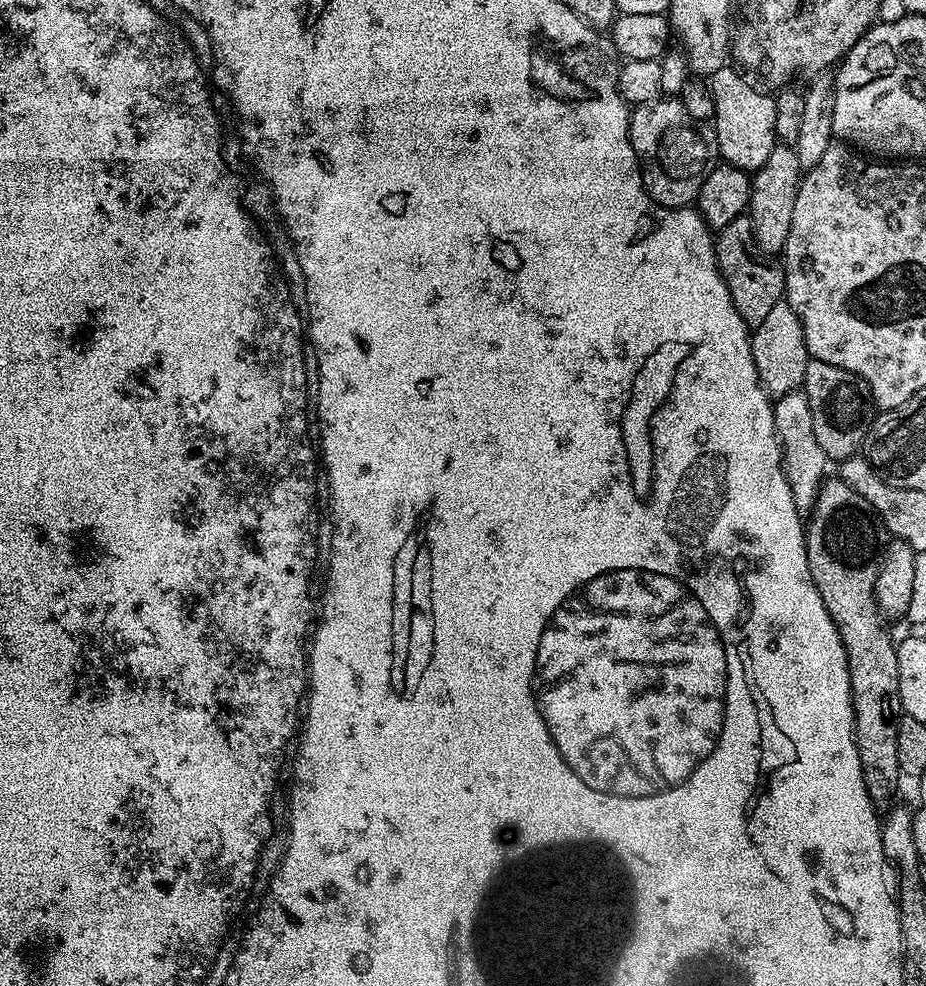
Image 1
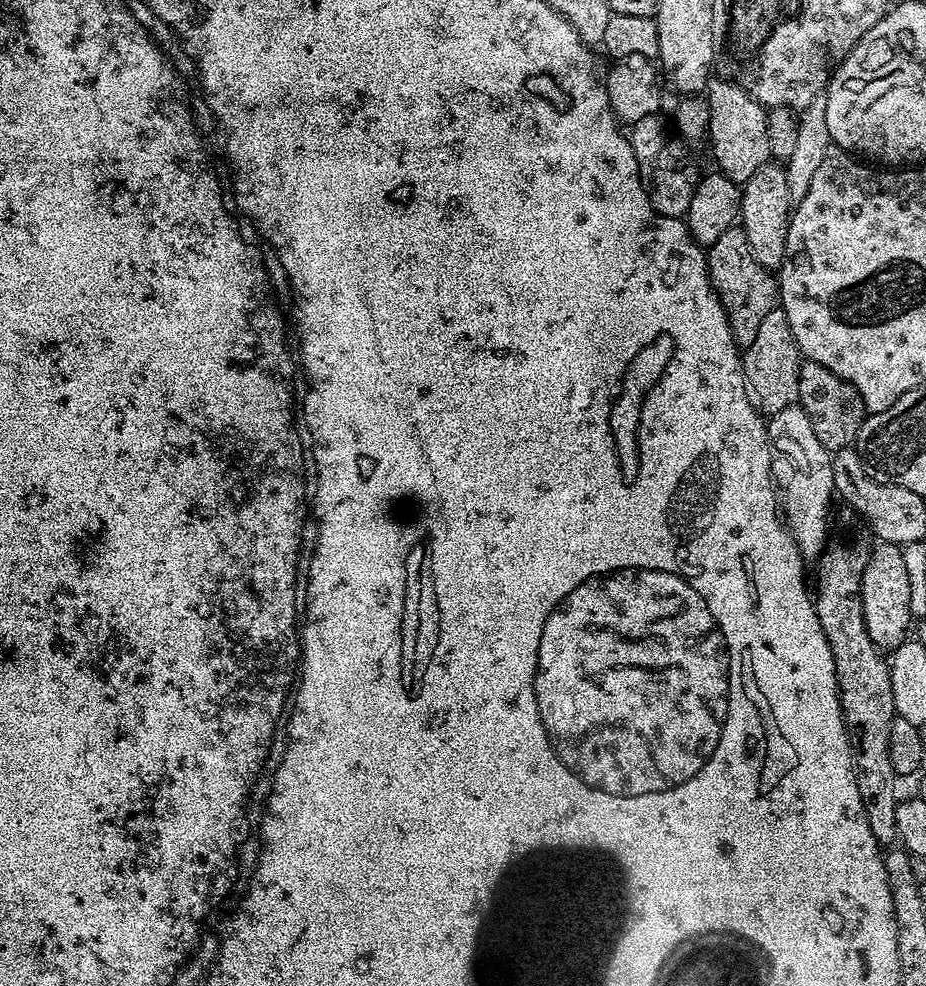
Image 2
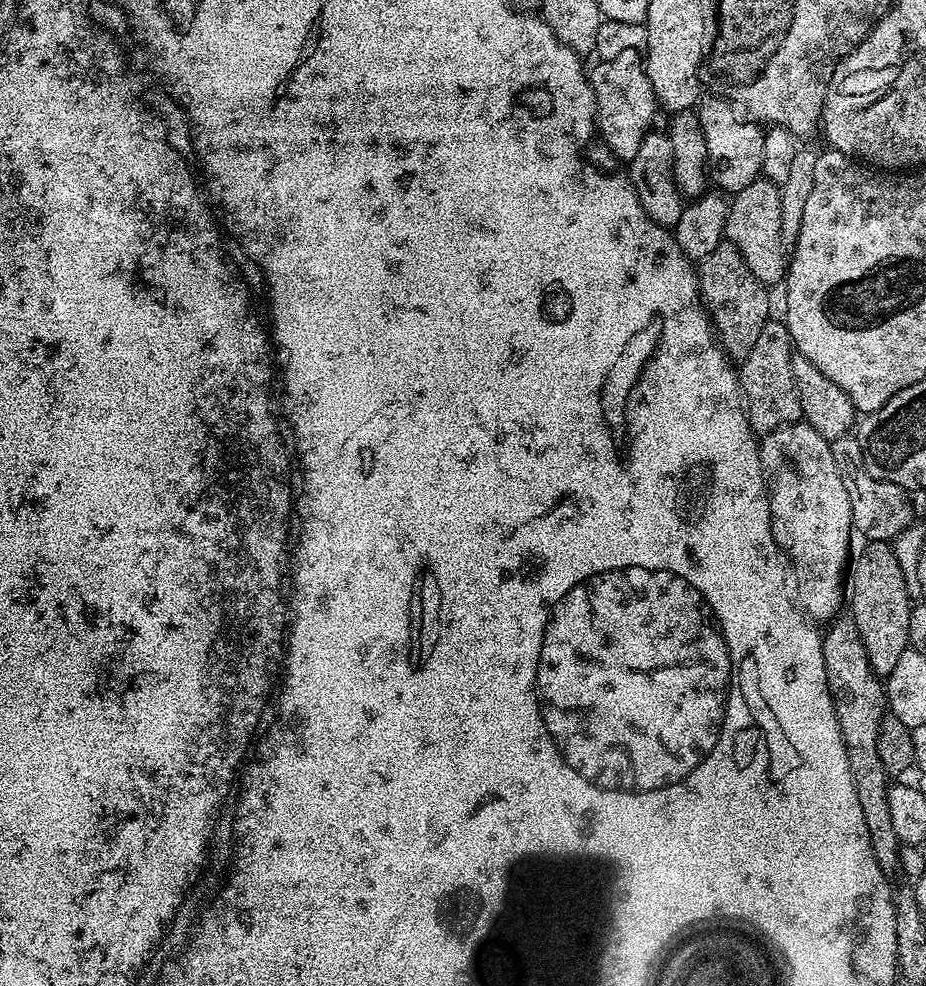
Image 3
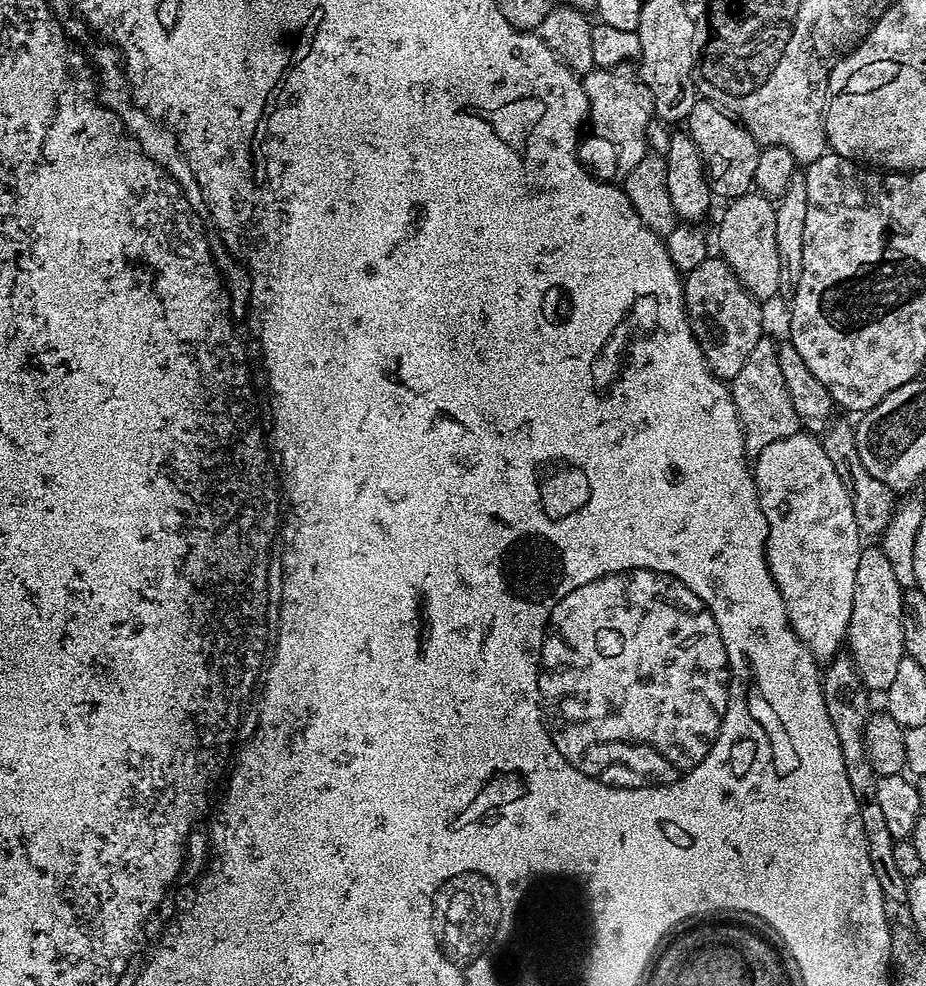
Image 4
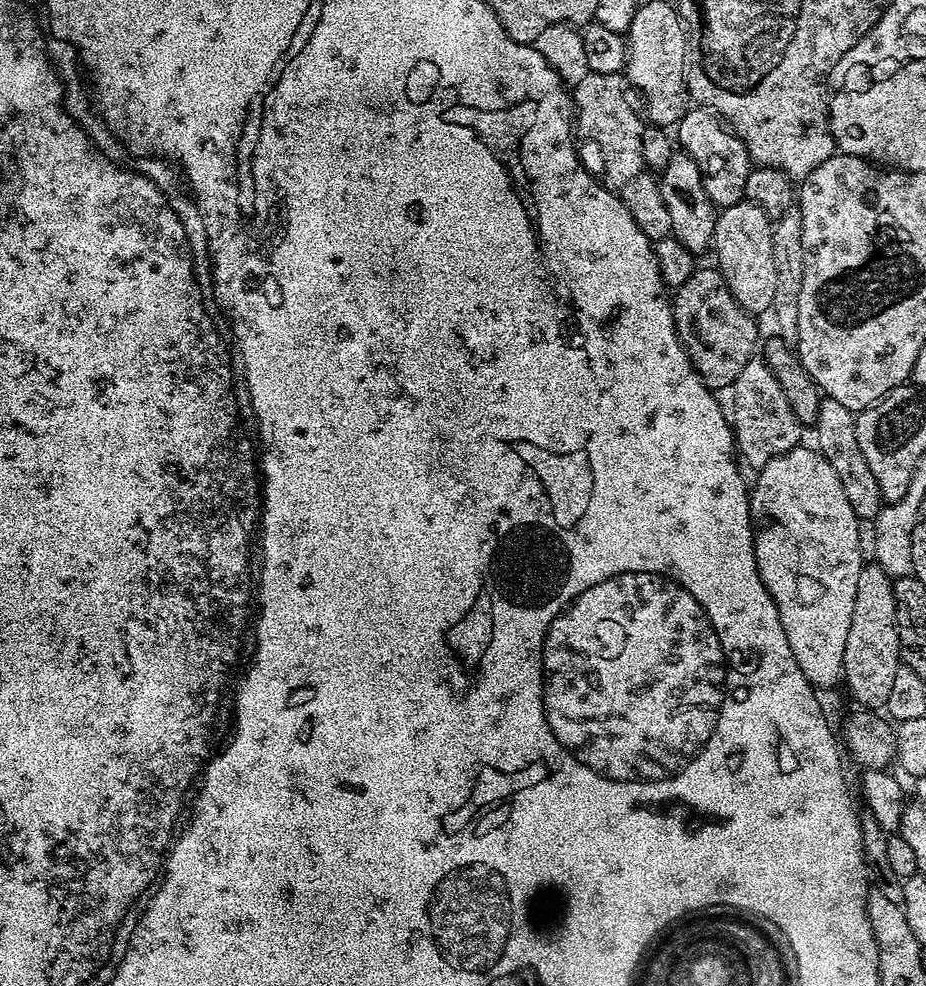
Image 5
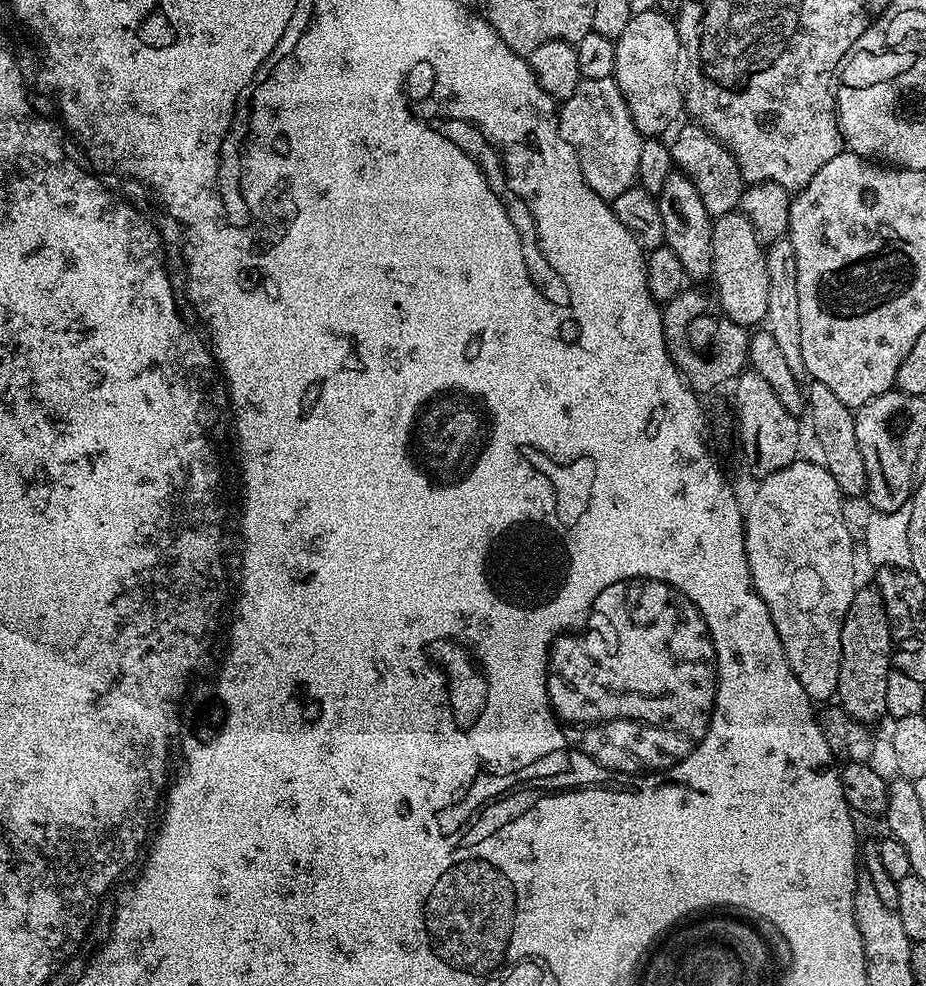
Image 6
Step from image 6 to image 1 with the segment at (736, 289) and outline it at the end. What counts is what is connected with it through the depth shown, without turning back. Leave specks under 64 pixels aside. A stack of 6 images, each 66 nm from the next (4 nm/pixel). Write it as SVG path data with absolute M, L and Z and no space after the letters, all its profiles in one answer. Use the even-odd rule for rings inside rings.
M788 142L777 143L776 148L770 150L770 158L766 158L766 162L752 176L752 201L748 203L747 211L752 217L752 234L756 245L763 252L783 253L784 243L790 234L790 221L794 219L794 198L800 189L801 179L798 154Z

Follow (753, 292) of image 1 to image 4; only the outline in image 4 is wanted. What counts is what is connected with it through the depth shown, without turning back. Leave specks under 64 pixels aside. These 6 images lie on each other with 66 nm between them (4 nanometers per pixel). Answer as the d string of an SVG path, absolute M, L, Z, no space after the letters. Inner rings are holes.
M709 255L694 270L690 270L683 277L684 285L684 308L688 311L688 321L692 323L692 332L696 336L696 341L700 343L700 348L704 351L706 362L710 370L725 382L731 382L736 377L738 370L746 366L746 358L754 351L754 346L758 346L760 340L765 339L764 332L764 312L761 301L750 295L738 282L734 270L719 255Z

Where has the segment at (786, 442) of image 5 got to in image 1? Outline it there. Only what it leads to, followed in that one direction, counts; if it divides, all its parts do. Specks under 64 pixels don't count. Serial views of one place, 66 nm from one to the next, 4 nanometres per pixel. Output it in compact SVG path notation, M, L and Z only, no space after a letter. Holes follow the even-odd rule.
M787 302L775 304L766 319L751 333L754 366L760 372L760 383L769 397L779 398L797 391L803 385L806 366L810 359L802 322Z

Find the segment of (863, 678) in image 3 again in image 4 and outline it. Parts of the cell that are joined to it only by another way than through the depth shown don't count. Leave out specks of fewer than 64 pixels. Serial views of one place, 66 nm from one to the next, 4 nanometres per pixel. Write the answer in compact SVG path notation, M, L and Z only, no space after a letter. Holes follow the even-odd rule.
M837 654L827 661L822 672L822 683L826 714L830 714L830 722L834 722L834 734L838 734L842 762L846 766L846 778L850 778L850 790L854 790L854 794L860 797L860 813L866 834L866 850L870 850L870 866L874 866L874 874L878 877L878 886L882 886L885 901L893 905L894 903L903 905L908 899L908 882L894 863L894 846L897 841L886 827L886 814L882 814L882 806L878 806L876 797L878 777L874 766L871 765L864 741L864 727L870 715L868 709L870 693L860 681L851 655L848 654Z

